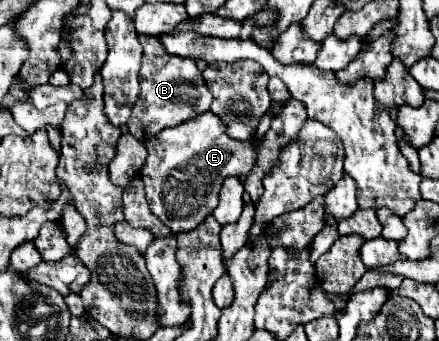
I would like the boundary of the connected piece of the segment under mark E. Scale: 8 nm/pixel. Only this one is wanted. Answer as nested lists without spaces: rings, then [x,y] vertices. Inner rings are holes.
[[[212,112],[194,116],[176,128],[164,128],[160,136],[146,142],[148,158],[140,168],[140,178],[146,186],[146,200],[152,214],[160,218],[172,234],[194,230],[218,204],[218,192],[228,176],[248,172],[256,164],[258,146],[250,146],[252,140],[238,142],[226,134],[224,124]]]

